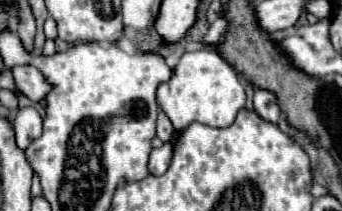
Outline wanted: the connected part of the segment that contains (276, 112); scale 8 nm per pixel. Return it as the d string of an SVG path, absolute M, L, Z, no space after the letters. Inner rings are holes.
M255 90L253 110L259 118L263 118L267 122L277 122L281 116L279 106L275 104L275 96L269 90Z

